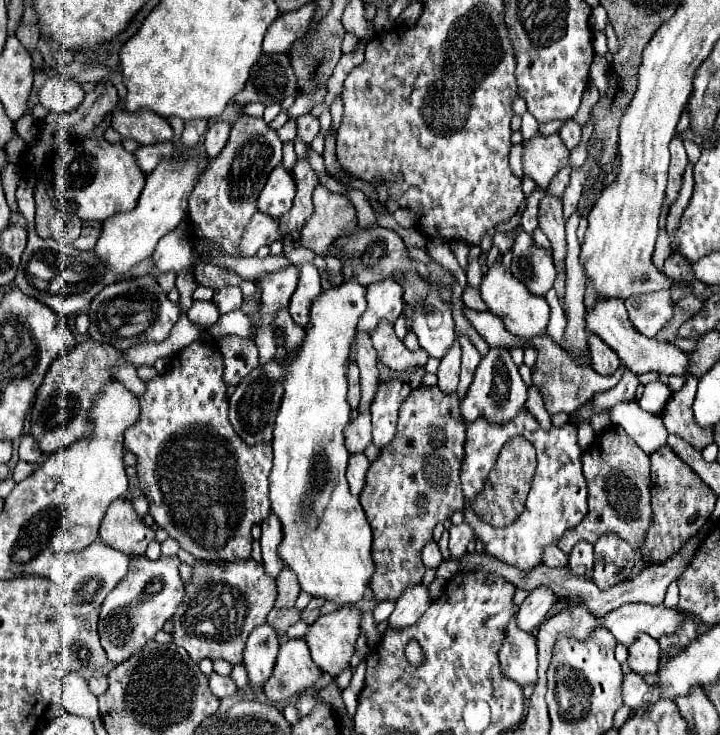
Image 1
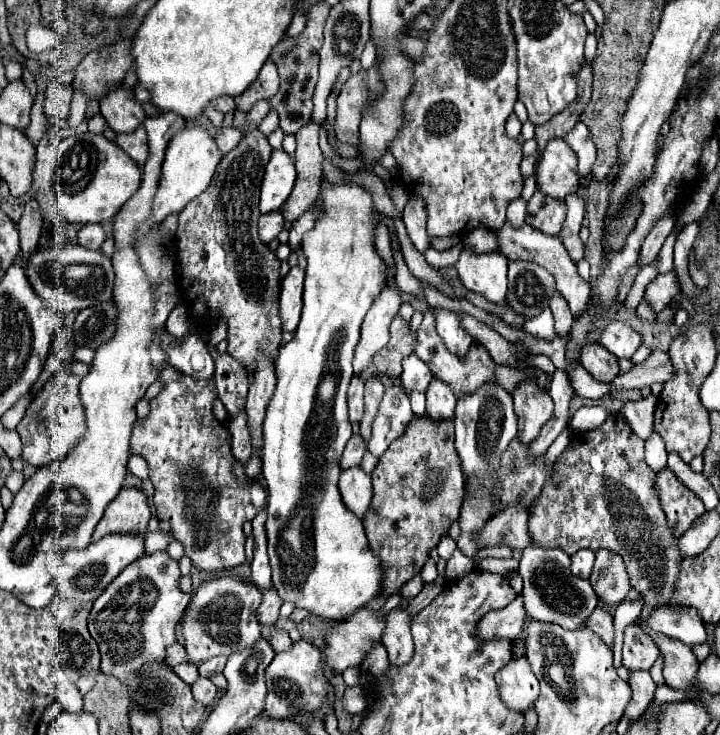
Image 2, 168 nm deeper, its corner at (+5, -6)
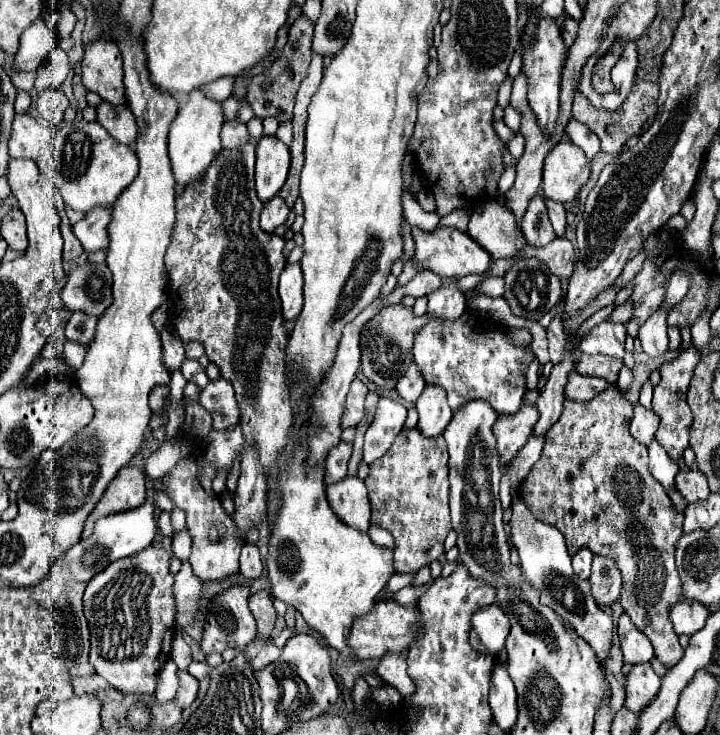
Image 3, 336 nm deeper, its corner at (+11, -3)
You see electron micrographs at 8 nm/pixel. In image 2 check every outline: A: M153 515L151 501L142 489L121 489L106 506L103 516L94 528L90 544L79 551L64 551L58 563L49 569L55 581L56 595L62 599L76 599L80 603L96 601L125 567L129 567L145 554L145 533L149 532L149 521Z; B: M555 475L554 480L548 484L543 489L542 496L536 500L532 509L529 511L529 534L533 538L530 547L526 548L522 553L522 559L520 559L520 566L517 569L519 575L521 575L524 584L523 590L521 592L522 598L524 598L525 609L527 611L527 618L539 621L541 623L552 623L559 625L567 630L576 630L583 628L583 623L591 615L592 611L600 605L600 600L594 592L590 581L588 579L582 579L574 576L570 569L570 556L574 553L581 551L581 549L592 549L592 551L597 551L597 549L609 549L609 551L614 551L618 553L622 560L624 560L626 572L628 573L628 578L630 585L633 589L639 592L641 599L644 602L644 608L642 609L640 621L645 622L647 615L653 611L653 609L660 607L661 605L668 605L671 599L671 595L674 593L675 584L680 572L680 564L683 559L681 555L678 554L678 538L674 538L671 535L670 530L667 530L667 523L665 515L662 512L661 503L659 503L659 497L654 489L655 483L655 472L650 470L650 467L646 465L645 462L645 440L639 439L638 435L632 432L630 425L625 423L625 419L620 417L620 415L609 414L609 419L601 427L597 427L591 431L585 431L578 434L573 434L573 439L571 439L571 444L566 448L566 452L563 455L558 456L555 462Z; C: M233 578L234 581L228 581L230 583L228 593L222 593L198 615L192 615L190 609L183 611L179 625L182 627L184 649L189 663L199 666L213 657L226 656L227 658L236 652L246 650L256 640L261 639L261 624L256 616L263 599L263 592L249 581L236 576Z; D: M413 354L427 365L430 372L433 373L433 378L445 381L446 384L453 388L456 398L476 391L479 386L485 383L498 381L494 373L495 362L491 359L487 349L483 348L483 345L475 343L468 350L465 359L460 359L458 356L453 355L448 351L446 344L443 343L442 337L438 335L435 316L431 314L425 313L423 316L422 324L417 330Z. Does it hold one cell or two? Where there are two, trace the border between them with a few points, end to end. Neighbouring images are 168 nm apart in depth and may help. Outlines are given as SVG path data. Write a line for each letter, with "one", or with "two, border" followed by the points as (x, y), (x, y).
A: two, border (144, 536), (129, 533), (112, 533), (91, 542)
B: two, border (533, 539), (536, 543), (547, 549), (558, 548), (569, 556)
C: one
D: one

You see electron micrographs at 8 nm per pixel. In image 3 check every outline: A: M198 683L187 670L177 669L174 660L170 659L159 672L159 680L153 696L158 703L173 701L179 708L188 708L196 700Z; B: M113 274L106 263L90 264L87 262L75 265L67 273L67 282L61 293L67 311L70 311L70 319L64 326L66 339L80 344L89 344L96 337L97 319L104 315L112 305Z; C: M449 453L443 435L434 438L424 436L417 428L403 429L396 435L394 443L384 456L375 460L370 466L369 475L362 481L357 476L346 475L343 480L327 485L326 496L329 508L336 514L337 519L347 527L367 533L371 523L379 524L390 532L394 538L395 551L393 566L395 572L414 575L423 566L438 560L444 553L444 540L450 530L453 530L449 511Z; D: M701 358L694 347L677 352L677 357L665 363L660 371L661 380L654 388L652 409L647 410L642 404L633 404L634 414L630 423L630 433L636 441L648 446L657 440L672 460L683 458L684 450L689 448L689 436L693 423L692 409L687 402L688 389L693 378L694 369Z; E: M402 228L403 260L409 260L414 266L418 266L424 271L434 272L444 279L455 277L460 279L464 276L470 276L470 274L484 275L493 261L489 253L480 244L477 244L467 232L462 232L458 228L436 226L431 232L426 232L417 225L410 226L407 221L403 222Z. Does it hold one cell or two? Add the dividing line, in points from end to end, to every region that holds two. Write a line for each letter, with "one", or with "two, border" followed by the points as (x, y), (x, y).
A: two, border (177, 669), (178, 683), (172, 698), (173, 700)
B: two, border (71, 313), (78, 310), (97, 318)
C: two, border (364, 481), (369, 499), (371, 522)
D: two, border (650, 409), (658, 416), (655, 438)
E: two, border (411, 226), (410, 234), (413, 240), (413, 251), (407, 259)

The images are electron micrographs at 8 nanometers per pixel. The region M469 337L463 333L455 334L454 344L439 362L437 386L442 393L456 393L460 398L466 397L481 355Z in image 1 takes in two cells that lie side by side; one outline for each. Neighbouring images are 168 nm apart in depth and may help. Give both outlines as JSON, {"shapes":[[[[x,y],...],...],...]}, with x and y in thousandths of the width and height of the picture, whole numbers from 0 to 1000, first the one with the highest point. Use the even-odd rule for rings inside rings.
{"shapes":[[[[643,453],[632,454],[632,463],[640,472],[639,518],[633,531],[635,539],[647,540],[649,531],[654,525],[661,502],[668,491],[668,483],[660,469],[651,464],[651,459]]],[[[631,463],[631,468],[624,479],[610,493],[607,505],[607,525],[614,535],[633,535],[639,518],[640,498],[640,472],[636,464]]]]}

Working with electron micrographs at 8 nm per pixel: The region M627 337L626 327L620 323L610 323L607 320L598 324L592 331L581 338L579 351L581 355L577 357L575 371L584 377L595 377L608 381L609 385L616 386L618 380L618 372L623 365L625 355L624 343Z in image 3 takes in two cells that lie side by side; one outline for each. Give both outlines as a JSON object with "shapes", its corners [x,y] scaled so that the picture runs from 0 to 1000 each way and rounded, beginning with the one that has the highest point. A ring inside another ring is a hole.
{"shapes":[[[[843,435],[831,441],[822,450],[807,460],[804,478],[811,483],[835,482],[850,488],[867,488],[867,467],[871,459],[869,445]]],[[[807,480],[801,486],[799,505],[811,513],[826,513],[844,518],[846,524],[856,525],[858,506],[864,501],[865,490],[850,488],[835,482],[811,483]]]]}

